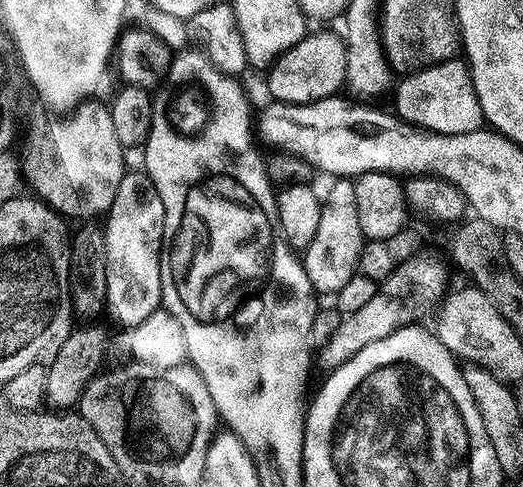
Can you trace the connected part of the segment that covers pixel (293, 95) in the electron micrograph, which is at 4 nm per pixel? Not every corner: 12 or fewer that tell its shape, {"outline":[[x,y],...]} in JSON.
{"outline":[[314,32],[276,56],[272,101],[312,104],[347,79],[347,48]]}

